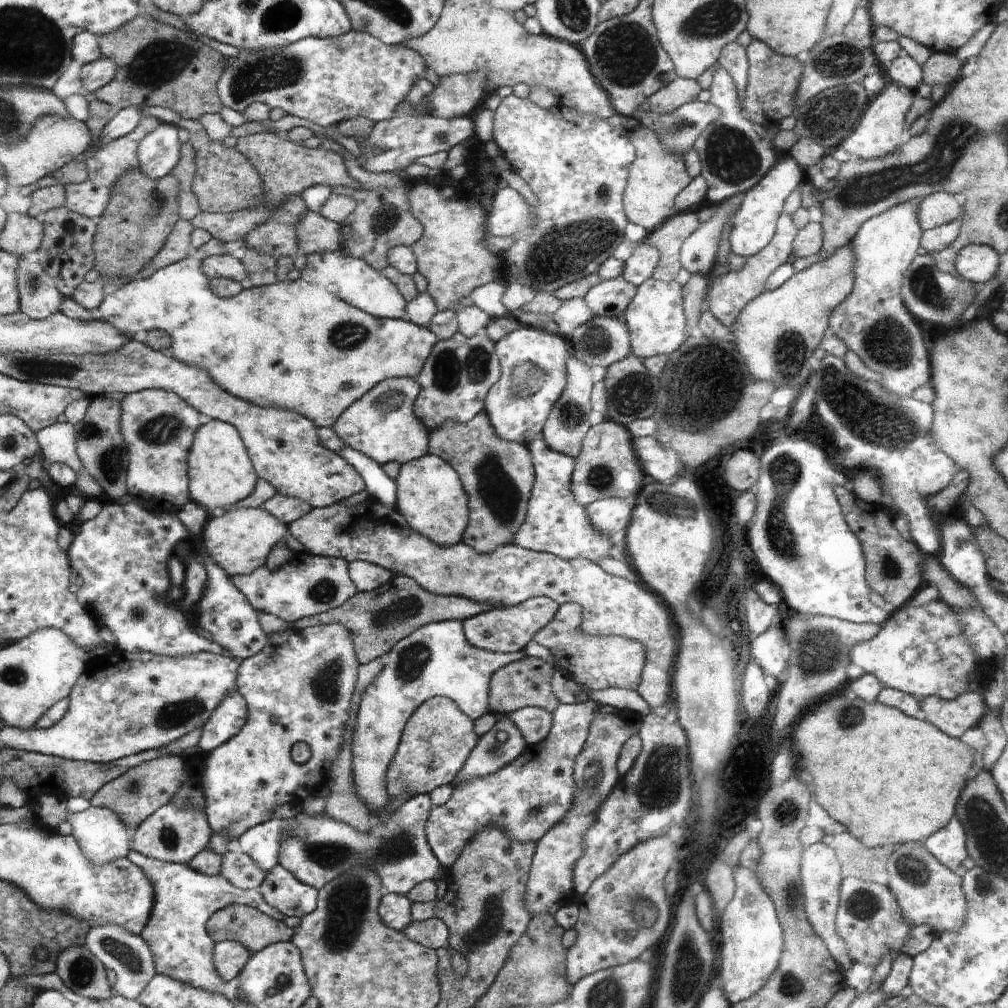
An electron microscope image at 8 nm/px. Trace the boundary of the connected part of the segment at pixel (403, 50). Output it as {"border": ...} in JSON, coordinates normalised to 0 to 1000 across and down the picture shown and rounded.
{"border":[[[348,29],[338,37],[300,38],[287,46],[268,49],[240,48],[235,57],[224,57],[223,72],[215,82],[215,91],[224,106],[237,112],[243,112],[252,101],[260,101],[269,109],[278,107],[280,113],[304,118],[329,129],[347,117],[365,117],[371,122],[391,117],[411,85],[423,77],[423,66],[421,58],[409,48],[385,45],[370,35]]]}

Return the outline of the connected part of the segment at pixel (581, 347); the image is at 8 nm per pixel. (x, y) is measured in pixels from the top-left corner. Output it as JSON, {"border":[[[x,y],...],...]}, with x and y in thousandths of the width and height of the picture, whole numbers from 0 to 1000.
{"border":[[[589,313],[587,317],[571,325],[563,334],[568,340],[569,351],[579,356],[583,363],[597,363],[603,366],[609,359],[614,359],[626,352],[623,321],[612,314]]]}

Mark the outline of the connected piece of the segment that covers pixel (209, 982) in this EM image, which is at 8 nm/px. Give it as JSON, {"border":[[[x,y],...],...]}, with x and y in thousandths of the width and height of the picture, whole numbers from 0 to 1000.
{"border":[[[131,841],[126,851],[145,865],[154,880],[155,891],[151,909],[138,929],[149,938],[153,946],[155,966],[161,966],[161,968],[190,976],[193,980],[220,987],[225,974],[216,966],[214,956],[211,954],[214,933],[207,928],[207,912],[216,903],[232,897],[254,900],[255,903],[280,915],[282,911],[285,911],[264,896],[256,882],[238,883],[220,867],[200,868],[187,857],[162,855],[138,847]]]}

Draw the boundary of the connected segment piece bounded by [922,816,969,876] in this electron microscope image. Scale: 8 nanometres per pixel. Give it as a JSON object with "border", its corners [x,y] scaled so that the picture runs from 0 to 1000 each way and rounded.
{"border":[[[946,810],[938,821],[927,825],[915,839],[936,859],[953,869],[954,855],[961,851],[961,847],[958,843],[958,826],[950,810]]]}

